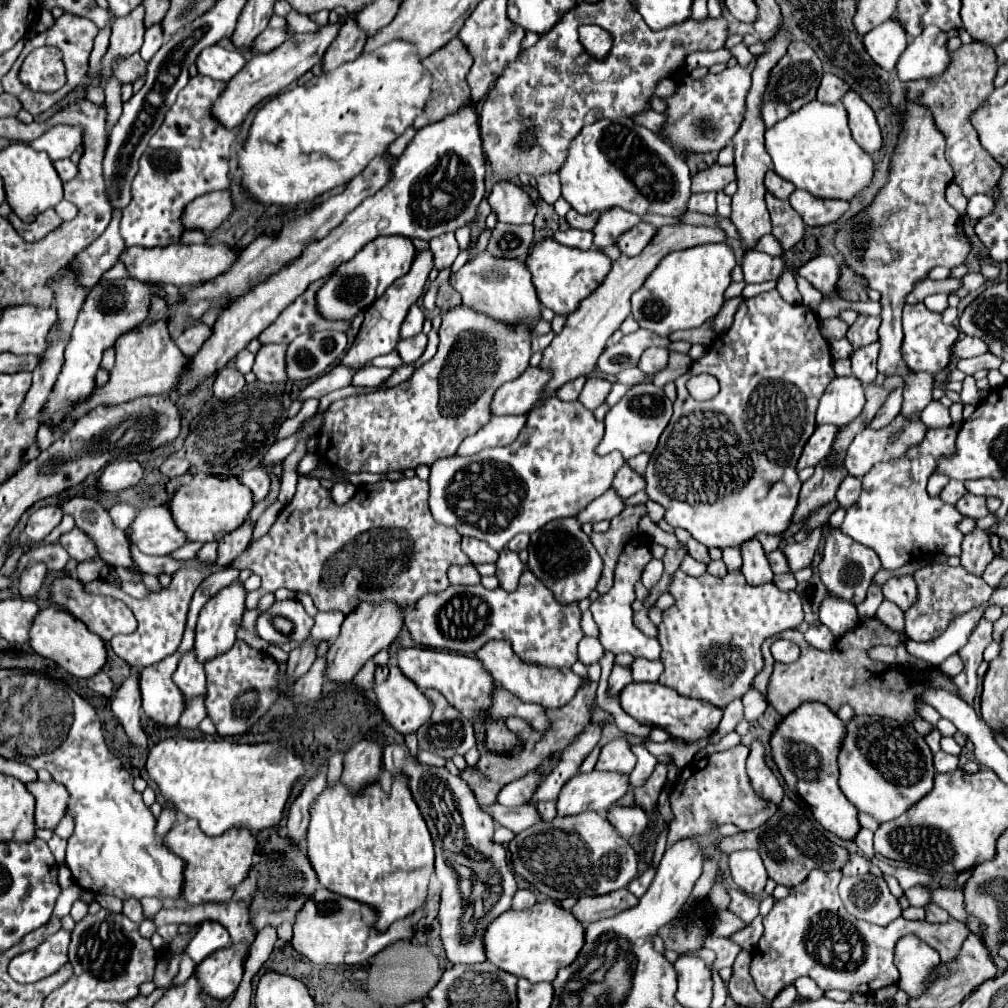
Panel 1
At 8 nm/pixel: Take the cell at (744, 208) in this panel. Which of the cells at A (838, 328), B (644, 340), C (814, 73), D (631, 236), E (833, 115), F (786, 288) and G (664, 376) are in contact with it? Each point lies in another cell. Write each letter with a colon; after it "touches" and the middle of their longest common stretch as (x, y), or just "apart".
A: apart
B: apart
C: touches (766, 86)
D: apart
E: touches (766, 149)
F: apart
G: apart

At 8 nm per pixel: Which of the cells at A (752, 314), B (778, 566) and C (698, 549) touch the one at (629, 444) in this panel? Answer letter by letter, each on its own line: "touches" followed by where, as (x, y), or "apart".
A: touches (664, 428)
B: apart
C: apart

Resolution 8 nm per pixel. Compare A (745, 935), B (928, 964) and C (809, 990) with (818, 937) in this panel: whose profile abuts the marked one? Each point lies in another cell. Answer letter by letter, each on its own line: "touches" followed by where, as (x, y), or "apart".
A: touches (761, 935)
B: touches (921, 940)
C: touches (812, 979)

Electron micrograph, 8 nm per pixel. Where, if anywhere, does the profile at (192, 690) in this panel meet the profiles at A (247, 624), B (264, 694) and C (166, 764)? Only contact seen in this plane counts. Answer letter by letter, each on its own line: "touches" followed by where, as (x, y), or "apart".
A: apart
B: touches (205, 681)
C: apart

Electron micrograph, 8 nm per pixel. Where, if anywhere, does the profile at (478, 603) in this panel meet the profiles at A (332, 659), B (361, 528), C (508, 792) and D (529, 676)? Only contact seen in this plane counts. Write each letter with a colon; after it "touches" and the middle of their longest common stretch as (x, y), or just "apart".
A: touches (403, 618)
B: touches (425, 595)
C: apart
D: touches (519, 657)

